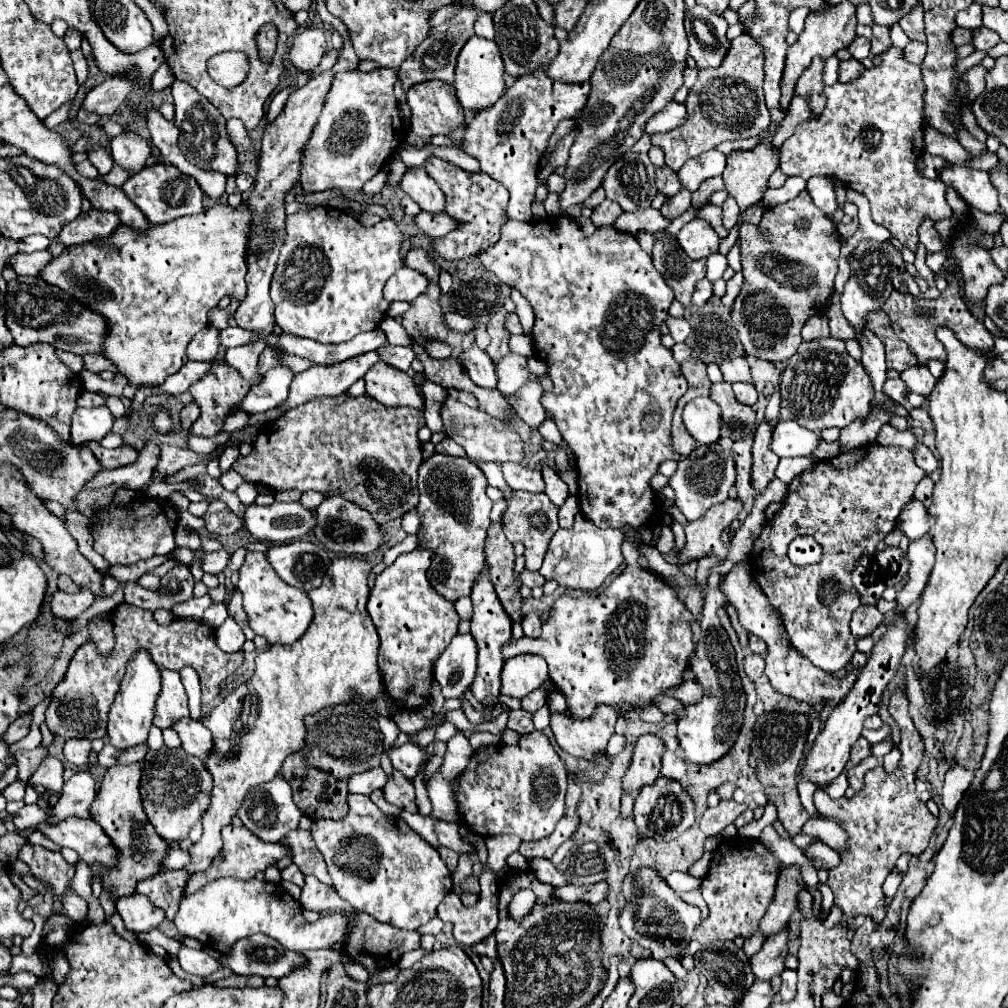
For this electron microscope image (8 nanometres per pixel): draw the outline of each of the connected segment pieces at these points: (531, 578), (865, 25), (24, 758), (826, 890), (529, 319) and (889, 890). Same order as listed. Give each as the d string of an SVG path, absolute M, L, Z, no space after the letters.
M523 570L521 572L521 580L529 588L535 588L535 586L543 586L545 584L545 578L539 572L529 572L529 570Z
M857 4L855 6L855 20L857 20L857 34L871 38L871 26L873 26L873 16L869 4Z
M37 746L37 748L31 750L31 752L19 752L19 754L15 754L15 762L17 762L17 768L19 768L17 778L19 778L23 784L29 782L29 776L33 776L33 772L37 770L37 766L39 766L41 760L45 758L45 754L47 754L47 750L41 748L41 746Z
M819 882L819 884L817 884L817 888L815 888L815 890L819 890L819 892L822 895L821 909L823 909L825 911L825 913L821 914L819 918L823 920L823 919L827 918L827 916L830 912L830 908L833 905L833 900L834 900L833 892L828 886L823 884L823 882Z
M511 288L511 300L515 302L515 312L517 312L519 320L521 320L523 334L531 336L531 328L533 328L533 308L531 308L531 304L515 288Z
M891 872L891 874L887 876L885 884L883 884L883 892L885 892L885 898L887 898L887 906L891 904L895 892L897 892L897 888L899 888L899 884L901 884L901 876L899 876L897 872Z

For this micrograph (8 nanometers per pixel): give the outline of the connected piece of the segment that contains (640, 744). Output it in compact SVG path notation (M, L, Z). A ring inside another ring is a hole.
M647 734L647 736L637 738L629 768L623 776L623 792L625 794L637 792L645 784L653 784L653 780L659 778L663 750L665 750L665 744L659 736Z

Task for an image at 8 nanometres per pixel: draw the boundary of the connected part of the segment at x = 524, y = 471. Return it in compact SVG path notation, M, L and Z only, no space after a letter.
M507 462L501 468L503 468L505 482L513 490L525 490L525 492L533 492L533 494L545 490L545 482L543 482L539 470L531 470L521 464L513 464L513 462Z

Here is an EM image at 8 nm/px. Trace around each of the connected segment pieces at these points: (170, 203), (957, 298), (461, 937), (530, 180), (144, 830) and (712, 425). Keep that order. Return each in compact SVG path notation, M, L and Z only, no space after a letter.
M157 162L149 168L133 174L121 188L139 206L139 210L147 216L147 220L151 224L165 224L179 216L199 214L203 210L203 204L201 204L203 192L199 188L199 184L195 182L195 178L179 172L175 166L165 164L165 162Z
M949 272L949 290L943 290L937 300L925 300L925 298L917 298L917 296L893 290L893 294L883 304L883 310L891 320L893 332L909 346L909 350L917 356L921 366L927 366L929 360L945 362L945 348L935 336L937 326L953 328L953 332L957 332L957 338L969 348L979 348L981 350L981 348L991 348L993 346L993 334L983 326L983 322L979 318L975 318L969 312L965 300L961 298L959 280L955 278L953 272Z
M483 868L481 874L481 900L467 908L463 906L459 896L451 891L449 896L445 896L445 900L439 904L437 908L437 916L443 922L451 922L453 924L453 938L461 944L461 946L473 946L477 942L481 942L483 938L487 938L499 918L497 918L497 874Z
M545 70L521 76L509 86L495 106L483 108L465 126L461 150L477 158L481 170L493 176L509 190L509 206L505 208L507 220L529 222L531 202L537 190L537 162L549 146L549 138L557 124L565 118L577 118L589 96L589 82L565 84L547 76Z
M129 764L129 766L113 766L105 772L103 776L103 782L101 782L101 788L91 804L91 818L105 830L105 834L111 838L111 844L117 848L119 856L117 856L117 864L111 866L111 868L103 868L101 864L89 864L91 868L91 874L93 878L95 876L101 876L101 882L103 882L103 890L109 890L111 898L117 900L121 896L131 896L137 888L137 884L149 876L155 876L155 874L161 874L163 868L161 864L165 864L165 856L169 854L169 844L165 840L161 840L161 836L157 836L153 824L149 824L145 812L143 812L143 804L141 804L141 794L139 794L139 780L141 780L141 764Z
M695 398L683 410L683 424L699 444L713 444L719 440L721 410L711 398Z

